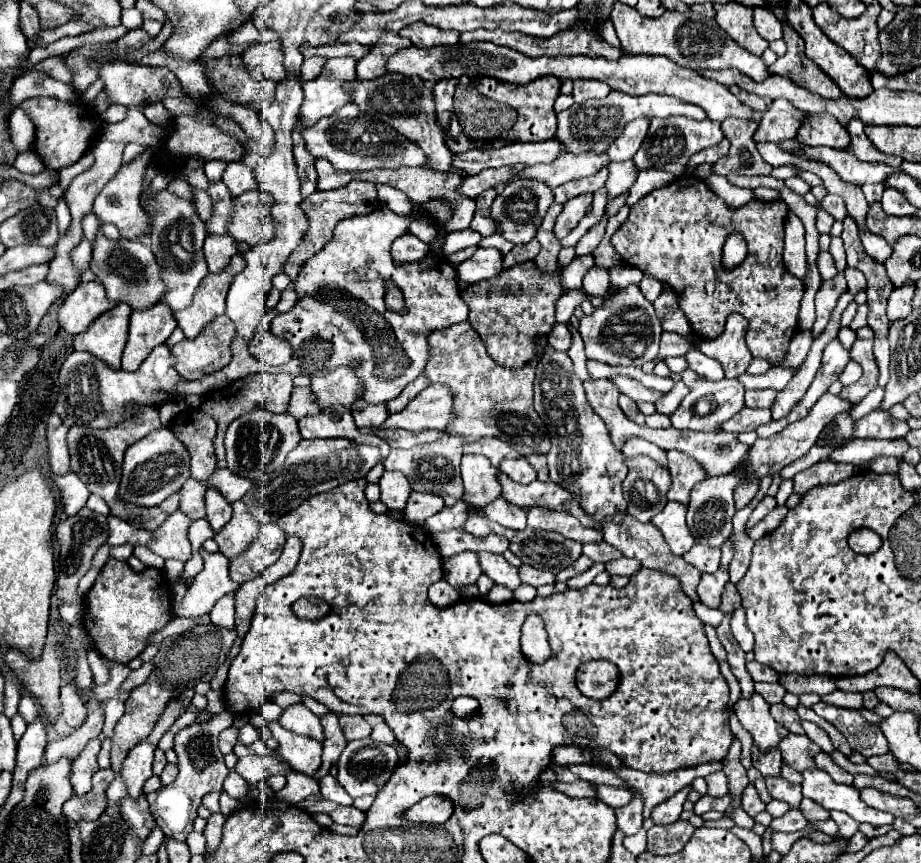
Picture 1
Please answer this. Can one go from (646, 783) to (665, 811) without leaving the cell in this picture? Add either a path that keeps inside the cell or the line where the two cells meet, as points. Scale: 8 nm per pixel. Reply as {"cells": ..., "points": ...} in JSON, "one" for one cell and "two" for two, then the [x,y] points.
{"cells":"two","points":[[651,818],[652,810],[660,802],[668,801],[682,788],[691,785]]}

